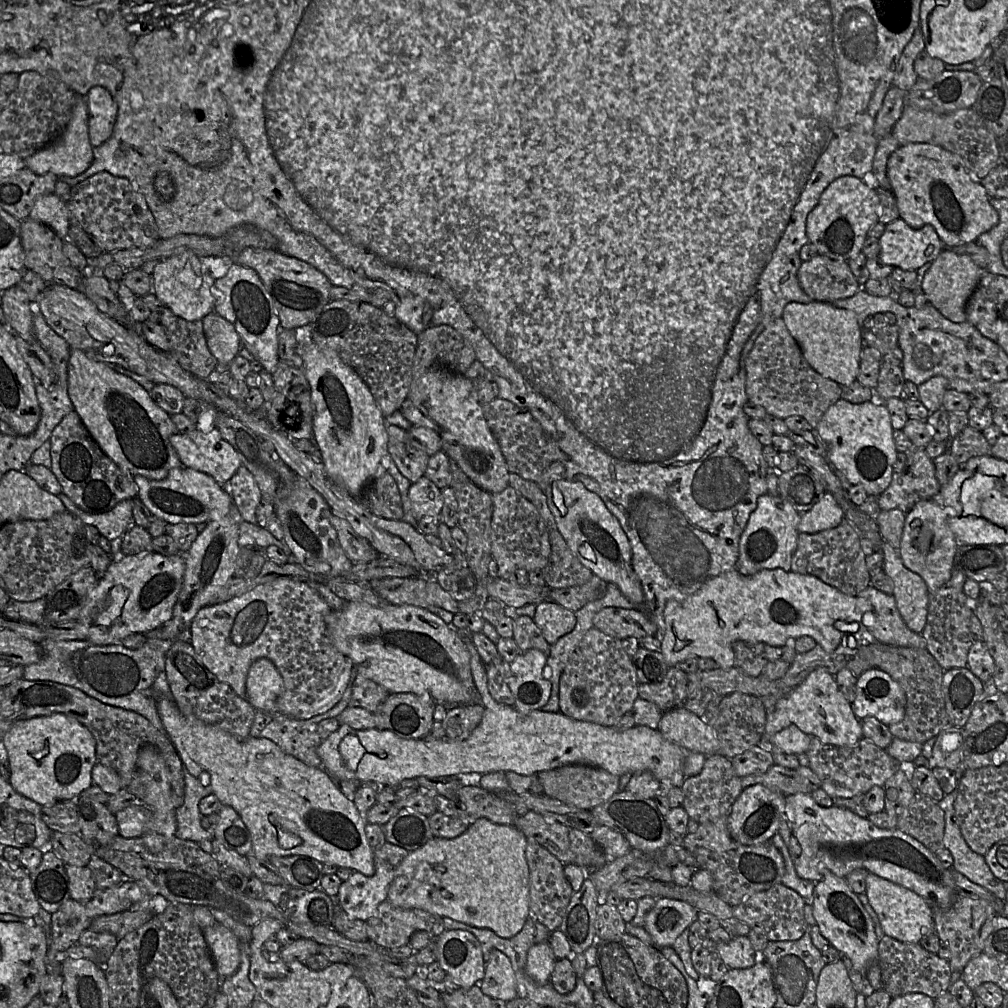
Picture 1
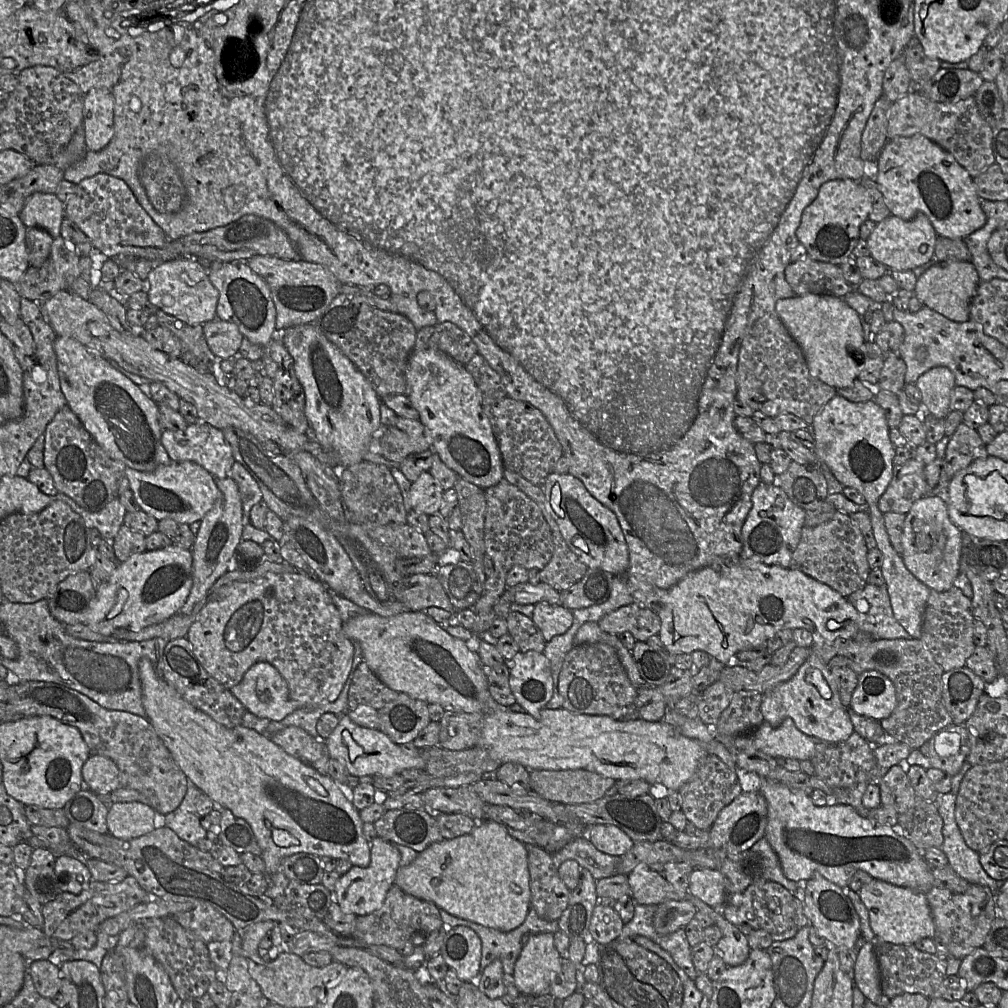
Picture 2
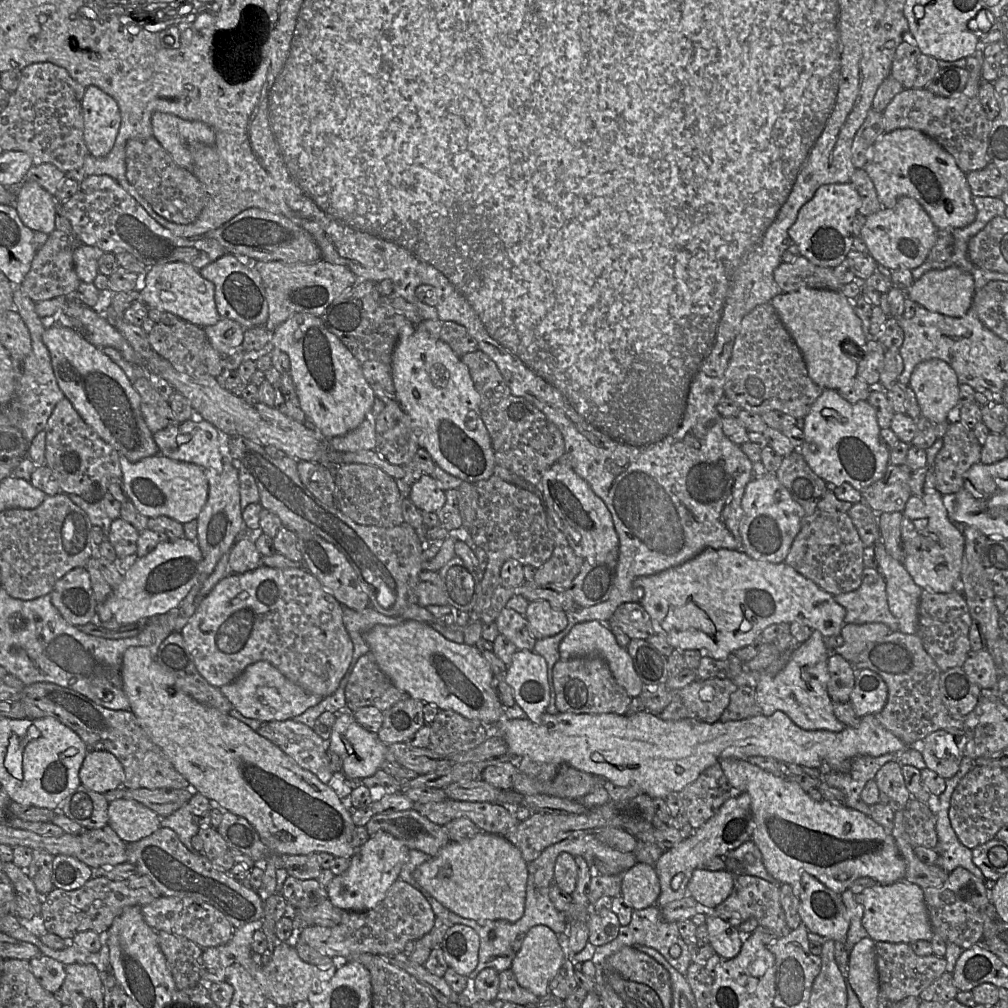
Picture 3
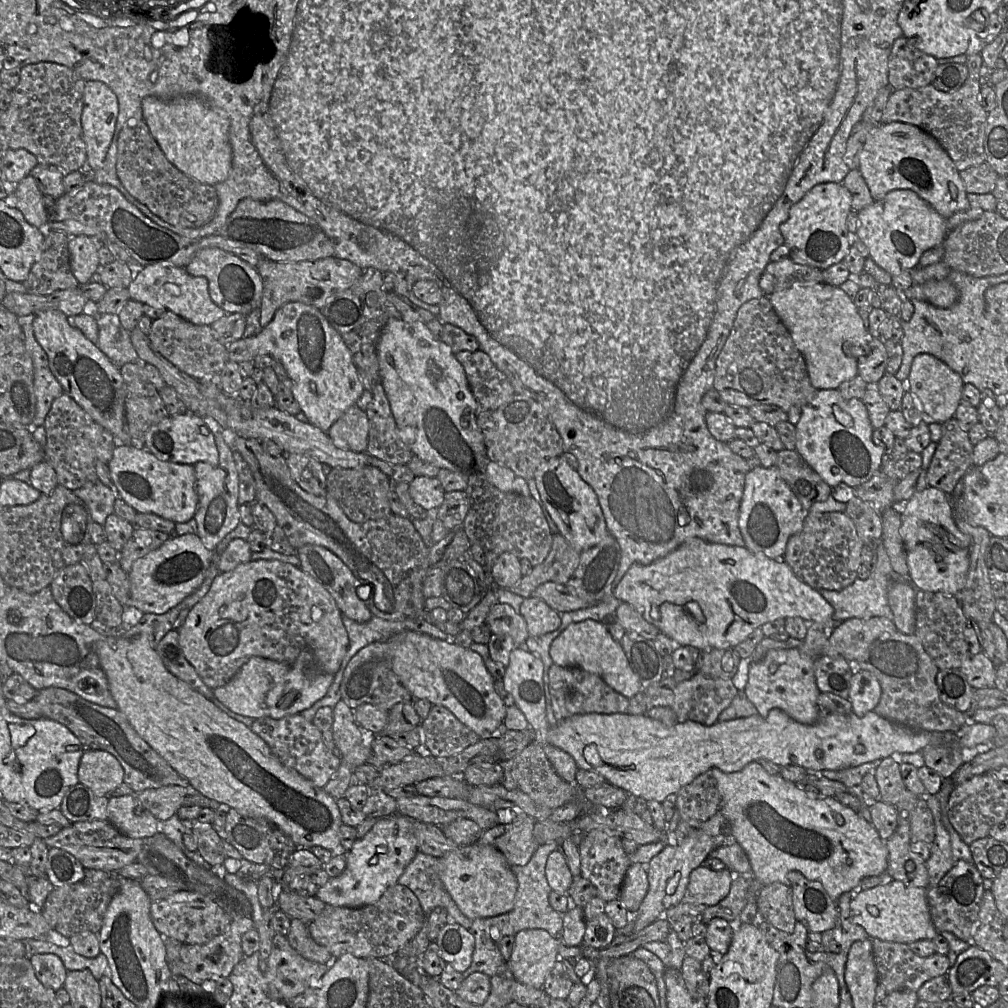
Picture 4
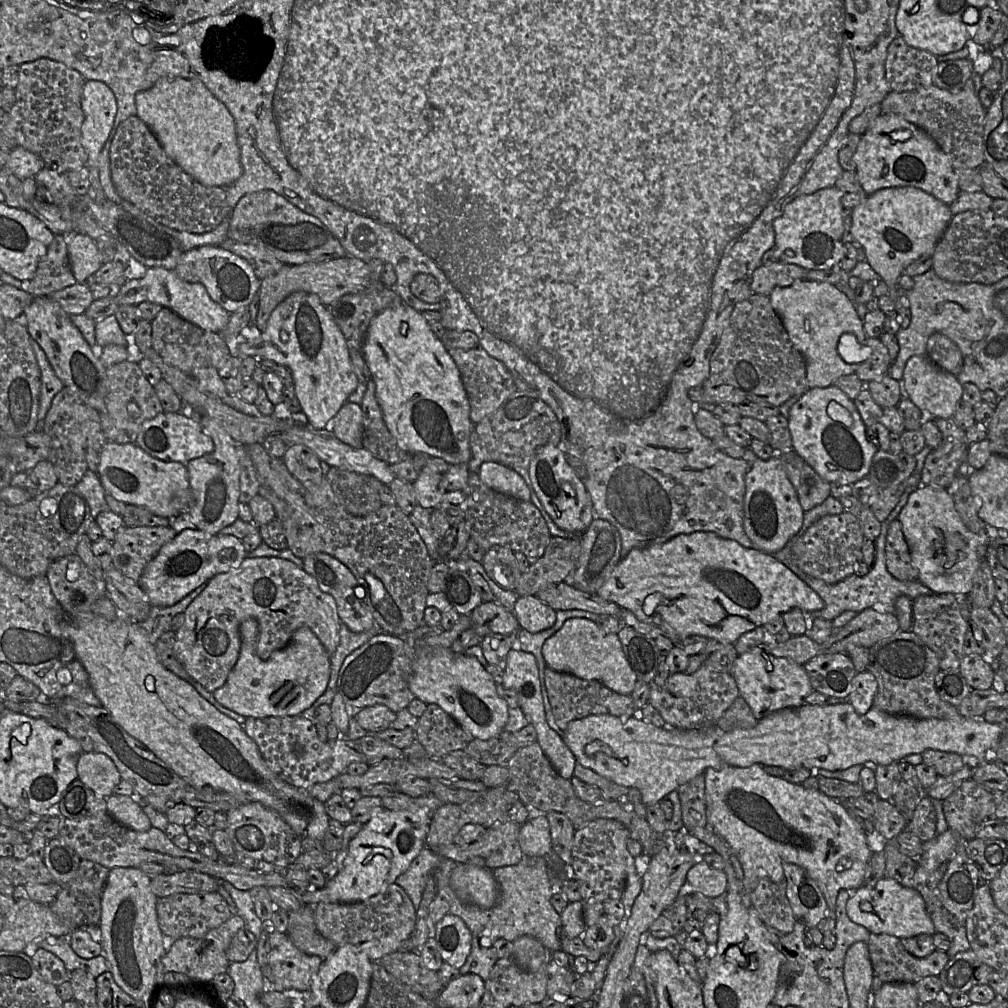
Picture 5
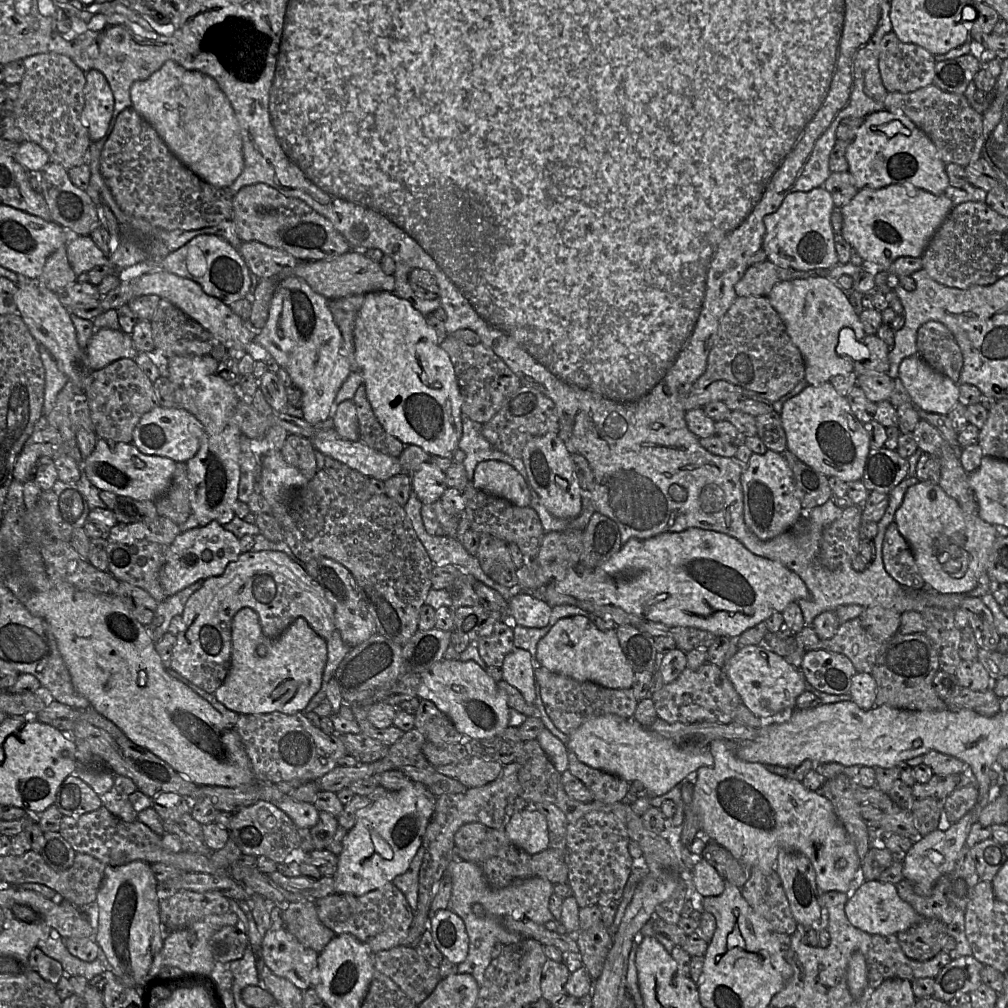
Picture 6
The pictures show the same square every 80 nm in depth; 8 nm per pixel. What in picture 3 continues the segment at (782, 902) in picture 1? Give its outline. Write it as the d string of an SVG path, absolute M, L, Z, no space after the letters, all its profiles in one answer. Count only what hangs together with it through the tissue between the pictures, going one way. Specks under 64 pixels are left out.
M748 874L734 876L734 886L731 894L713 910L711 914L720 917L734 927L749 918L755 918L758 925L769 928L778 938L787 936L792 930L788 927L785 914L780 903L780 889L778 883L770 883L762 878Z

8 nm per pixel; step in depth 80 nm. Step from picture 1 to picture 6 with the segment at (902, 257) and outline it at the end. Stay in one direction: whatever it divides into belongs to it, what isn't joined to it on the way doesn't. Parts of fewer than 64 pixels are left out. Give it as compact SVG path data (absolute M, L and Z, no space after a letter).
M893 184L880 189L862 189L848 204L840 208L843 216L841 235L863 258L863 268L889 272L892 263L899 257L922 258L929 241L953 207L952 200L946 193L934 195L910 185Z

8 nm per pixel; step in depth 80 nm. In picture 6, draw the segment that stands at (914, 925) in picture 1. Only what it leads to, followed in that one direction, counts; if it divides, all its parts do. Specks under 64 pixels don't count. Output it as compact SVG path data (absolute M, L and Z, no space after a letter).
M880 880L864 881L847 900L845 913L854 927L870 935L897 935L923 919L909 903L900 898L893 883Z

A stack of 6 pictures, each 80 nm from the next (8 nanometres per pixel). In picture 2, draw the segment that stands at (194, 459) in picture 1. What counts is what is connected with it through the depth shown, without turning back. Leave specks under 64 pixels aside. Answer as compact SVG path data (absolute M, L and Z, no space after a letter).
M206 421L189 424L184 432L164 429L161 443L171 461L193 461L215 478L227 477L235 462L223 430Z

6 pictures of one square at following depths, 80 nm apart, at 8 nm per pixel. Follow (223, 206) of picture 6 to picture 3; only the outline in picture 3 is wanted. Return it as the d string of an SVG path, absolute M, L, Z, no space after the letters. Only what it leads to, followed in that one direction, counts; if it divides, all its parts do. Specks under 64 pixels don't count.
M155 137L127 142L126 176L152 209L168 221L190 224L199 217L206 205L207 193L203 185L190 170L177 165Z

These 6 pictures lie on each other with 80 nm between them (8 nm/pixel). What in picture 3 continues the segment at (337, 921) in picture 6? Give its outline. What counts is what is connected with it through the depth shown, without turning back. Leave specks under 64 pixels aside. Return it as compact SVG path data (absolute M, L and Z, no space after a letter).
M399 878L376 907L365 911L345 911L341 922L333 927L307 926L300 930L299 939L337 962L361 953L401 953L407 942L417 941L428 934L435 919L424 894Z

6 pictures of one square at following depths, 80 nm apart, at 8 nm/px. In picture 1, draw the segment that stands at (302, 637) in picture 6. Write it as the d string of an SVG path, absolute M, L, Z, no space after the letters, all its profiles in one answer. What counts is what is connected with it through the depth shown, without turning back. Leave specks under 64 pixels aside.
M268 658L255 660L246 678L246 700L256 709L276 714L276 700L284 689L284 680Z

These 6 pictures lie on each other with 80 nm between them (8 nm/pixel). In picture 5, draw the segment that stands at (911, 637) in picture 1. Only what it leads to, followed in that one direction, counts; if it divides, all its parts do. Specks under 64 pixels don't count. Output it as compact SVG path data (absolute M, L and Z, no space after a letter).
M791 541L773 555L777 560L795 573L802 581L810 586L825 603L821 610L805 613L806 631L809 630L811 622L817 617L832 622L837 616L845 611L860 613L867 608L873 608L879 612L886 612L895 615L895 601L899 596L905 595L914 600L919 596L934 594L931 589L919 581L900 581L894 578L887 570L884 548L876 547L876 560L867 575L860 577L854 573L835 584L826 583L823 580L811 577L804 573L795 563L791 551Z

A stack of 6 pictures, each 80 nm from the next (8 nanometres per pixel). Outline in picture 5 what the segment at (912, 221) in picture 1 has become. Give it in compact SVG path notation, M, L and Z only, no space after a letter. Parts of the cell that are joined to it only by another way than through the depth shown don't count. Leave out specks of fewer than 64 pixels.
M879 115L861 135L852 159L857 179L867 195L884 188L910 186L950 206L960 192L949 157L925 131L898 115Z

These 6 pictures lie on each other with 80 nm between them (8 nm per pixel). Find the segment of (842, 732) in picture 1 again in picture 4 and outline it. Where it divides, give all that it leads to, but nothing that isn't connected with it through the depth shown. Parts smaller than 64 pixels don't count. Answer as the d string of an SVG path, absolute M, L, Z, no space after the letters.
M807 623L808 631L798 648L770 650L758 662L747 662L747 683L743 692L756 707L758 715L766 717L773 708L784 711L793 720L813 724L820 715L817 698L820 691L816 685L814 662L822 655L822 648L829 638L829 629L819 623Z

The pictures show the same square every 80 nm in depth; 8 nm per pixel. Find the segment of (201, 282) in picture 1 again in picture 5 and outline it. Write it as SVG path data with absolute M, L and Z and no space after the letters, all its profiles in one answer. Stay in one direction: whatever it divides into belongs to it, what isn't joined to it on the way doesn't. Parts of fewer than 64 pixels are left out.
M150 267L141 278L127 280L116 288L112 296L117 304L135 305L141 302L152 302L169 308L188 322L214 333L221 333L228 325L230 313L209 296L201 283L191 283L181 279L173 270L163 267Z

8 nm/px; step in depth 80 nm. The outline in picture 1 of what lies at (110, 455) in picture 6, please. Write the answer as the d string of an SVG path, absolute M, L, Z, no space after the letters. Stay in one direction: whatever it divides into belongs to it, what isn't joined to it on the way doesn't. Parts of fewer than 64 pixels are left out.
M181 466L172 469L162 480L151 480L141 475L133 476L138 486L137 497L150 512L167 523L207 523L227 516L233 500L231 495L210 475Z

